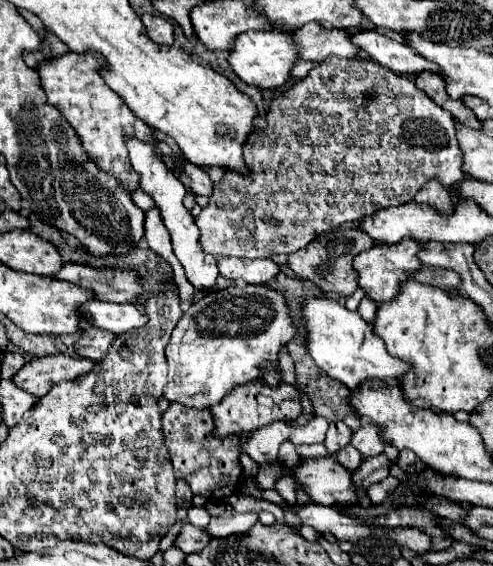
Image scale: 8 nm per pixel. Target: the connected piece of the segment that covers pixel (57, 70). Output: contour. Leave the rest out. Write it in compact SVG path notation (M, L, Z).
M64 54L56 60L42 62L38 66L38 74L48 96L48 102L60 110L60 114L68 120L68 124L76 130L76 136L88 156L102 172L114 176L118 186L126 192L134 192L140 188L140 174L132 168L128 158L128 140L140 140L144 144L158 146L154 130L148 124L140 122L128 106L124 106L122 98L114 94L104 82L100 68L104 68L104 58L100 54Z

